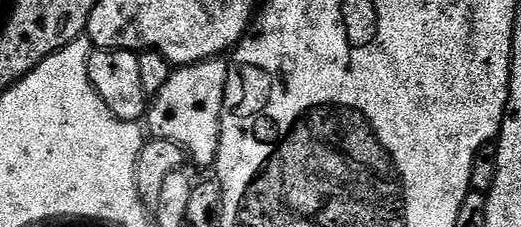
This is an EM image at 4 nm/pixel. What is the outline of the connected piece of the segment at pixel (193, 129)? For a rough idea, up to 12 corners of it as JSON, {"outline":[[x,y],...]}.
{"outline":[[226,61],[172,73],[145,115],[155,138],[214,167]]}

